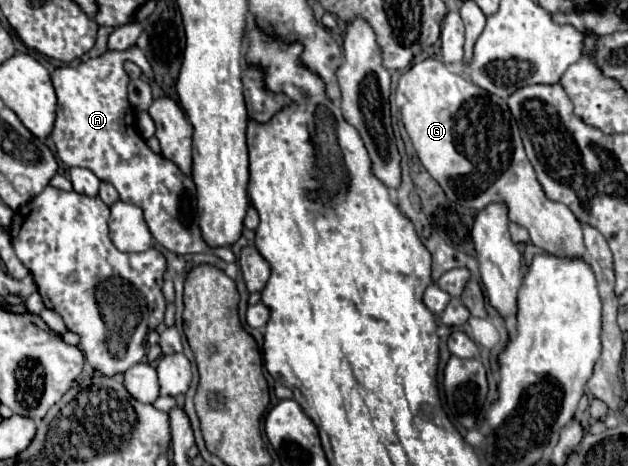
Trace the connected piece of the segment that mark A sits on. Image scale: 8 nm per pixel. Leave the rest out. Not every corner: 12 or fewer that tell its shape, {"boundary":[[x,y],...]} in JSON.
{"boundary":[[122,63],[58,67],[52,141],[138,205],[172,253],[214,253],[196,189],[136,131]]}

